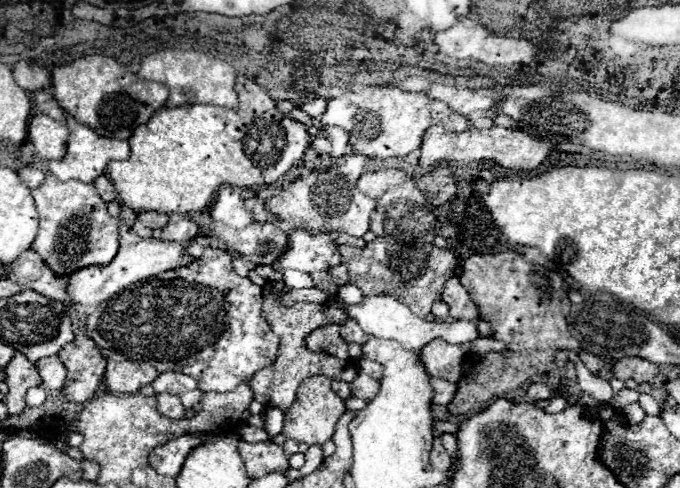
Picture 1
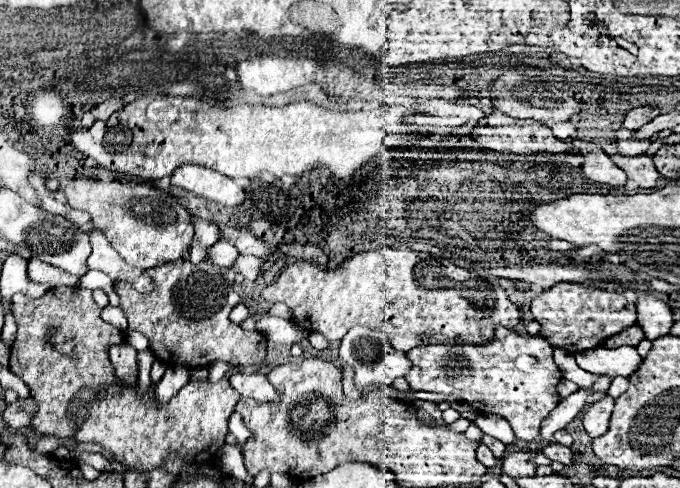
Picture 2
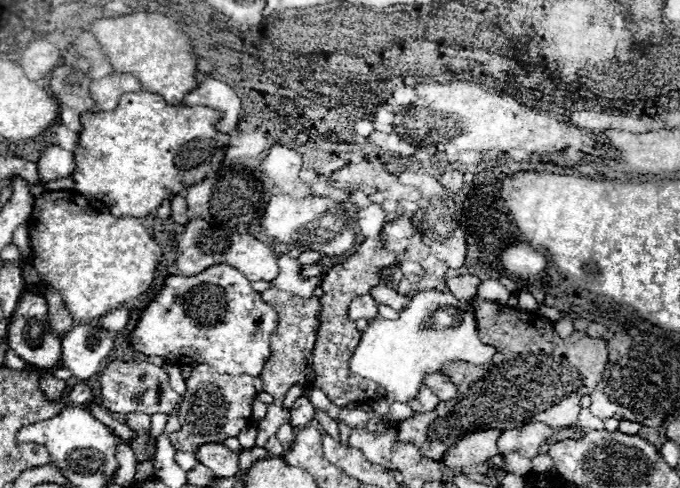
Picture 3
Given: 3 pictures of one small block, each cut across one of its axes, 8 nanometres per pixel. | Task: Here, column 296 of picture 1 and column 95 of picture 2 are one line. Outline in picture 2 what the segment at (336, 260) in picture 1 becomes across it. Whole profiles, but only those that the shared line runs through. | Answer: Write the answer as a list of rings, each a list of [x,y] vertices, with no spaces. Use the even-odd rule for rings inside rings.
[[[90,230],[90,244],[92,254],[88,258],[90,270],[100,270],[108,274],[112,280],[126,280],[126,282],[138,282],[142,278],[142,270],[126,264],[118,256],[118,252],[112,248],[112,244],[106,240],[106,236],[100,230]]]

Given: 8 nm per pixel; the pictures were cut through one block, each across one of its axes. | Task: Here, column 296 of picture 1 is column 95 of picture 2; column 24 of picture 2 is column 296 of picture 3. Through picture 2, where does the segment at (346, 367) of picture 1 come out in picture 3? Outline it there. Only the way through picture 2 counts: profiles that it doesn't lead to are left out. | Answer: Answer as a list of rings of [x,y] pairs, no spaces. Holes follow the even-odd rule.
[[[268,288],[262,292],[262,300],[270,304],[278,312],[278,330],[272,334],[272,354],[270,360],[264,364],[264,370],[260,374],[264,382],[264,392],[274,396],[274,402],[268,404],[268,414],[258,424],[258,436],[256,444],[264,446],[270,436],[276,436],[278,428],[282,424],[288,424],[290,410],[284,408],[284,398],[288,390],[294,384],[310,386],[314,380],[314,368],[312,368],[312,352],[318,336],[318,314],[320,314],[320,300],[316,296],[312,298],[298,298],[290,292],[282,292],[278,288]]]

